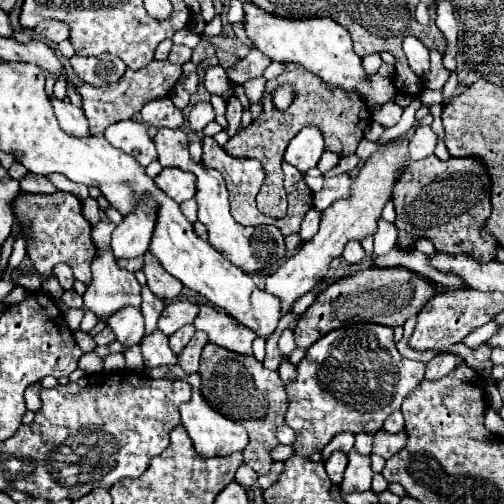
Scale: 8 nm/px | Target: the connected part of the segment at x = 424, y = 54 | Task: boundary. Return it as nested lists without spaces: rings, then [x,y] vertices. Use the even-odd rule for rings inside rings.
[[[408,36],[404,39],[402,47],[410,68],[417,75],[425,75],[429,72],[430,52],[419,39]]]

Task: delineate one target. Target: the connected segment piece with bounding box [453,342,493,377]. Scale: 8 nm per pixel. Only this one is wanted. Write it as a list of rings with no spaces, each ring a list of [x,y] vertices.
[[[487,342],[482,343],[477,349],[470,349],[463,343],[453,346],[453,354],[461,355],[466,363],[483,377],[490,376],[493,368],[490,360],[491,352],[492,348]]]

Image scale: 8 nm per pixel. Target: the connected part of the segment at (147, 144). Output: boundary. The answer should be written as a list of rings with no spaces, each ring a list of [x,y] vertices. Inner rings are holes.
[[[121,121],[117,125],[111,125],[105,135],[103,135],[113,147],[125,151],[127,155],[135,157],[135,161],[143,167],[147,167],[149,163],[153,163],[157,159],[157,151],[155,145],[151,141],[151,137],[147,135],[145,125],[137,123],[137,121]]]

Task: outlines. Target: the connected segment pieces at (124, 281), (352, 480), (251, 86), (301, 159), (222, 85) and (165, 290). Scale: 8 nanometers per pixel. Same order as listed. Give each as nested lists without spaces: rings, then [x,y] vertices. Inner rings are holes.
[[[99,249],[93,263],[93,281],[83,295],[85,307],[91,309],[99,319],[109,317],[117,309],[127,305],[141,305],[141,285],[135,275],[117,267],[117,259],[111,249]]]
[[[351,449],[347,453],[349,463],[345,469],[345,479],[341,483],[343,493],[353,493],[353,491],[369,491],[371,489],[371,459],[369,455],[361,455],[359,451]]]
[[[255,77],[255,79],[249,79],[249,81],[245,81],[245,83],[243,83],[243,87],[245,87],[245,95],[247,95],[251,101],[259,103],[259,101],[261,101],[261,97],[263,97],[265,79],[263,79],[263,77]]]
[[[305,127],[291,139],[283,159],[297,167],[301,173],[305,173],[317,165],[321,155],[323,155],[321,131],[317,131],[317,127]]]
[[[215,65],[215,67],[207,67],[205,69],[205,81],[203,81],[205,89],[213,95],[219,95],[223,97],[225,101],[229,99],[227,97],[227,91],[229,91],[229,79],[227,79],[227,73],[221,65]]]
[[[149,251],[145,253],[143,273],[147,277],[147,287],[153,291],[153,295],[157,295],[163,301],[175,299],[181,293],[181,289],[183,289],[181,281],[177,281],[169,273],[165,273],[165,269],[161,269],[161,265],[157,265],[157,259]]]

